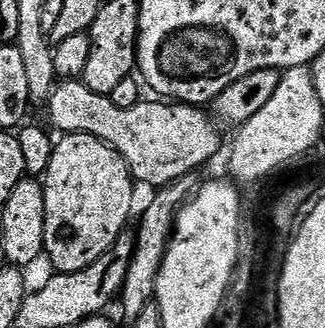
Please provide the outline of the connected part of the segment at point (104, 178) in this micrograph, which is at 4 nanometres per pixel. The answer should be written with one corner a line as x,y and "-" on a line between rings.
66,133
59,139
41,180
44,255
55,272
67,275
88,269
127,230
136,183
124,157
95,135

